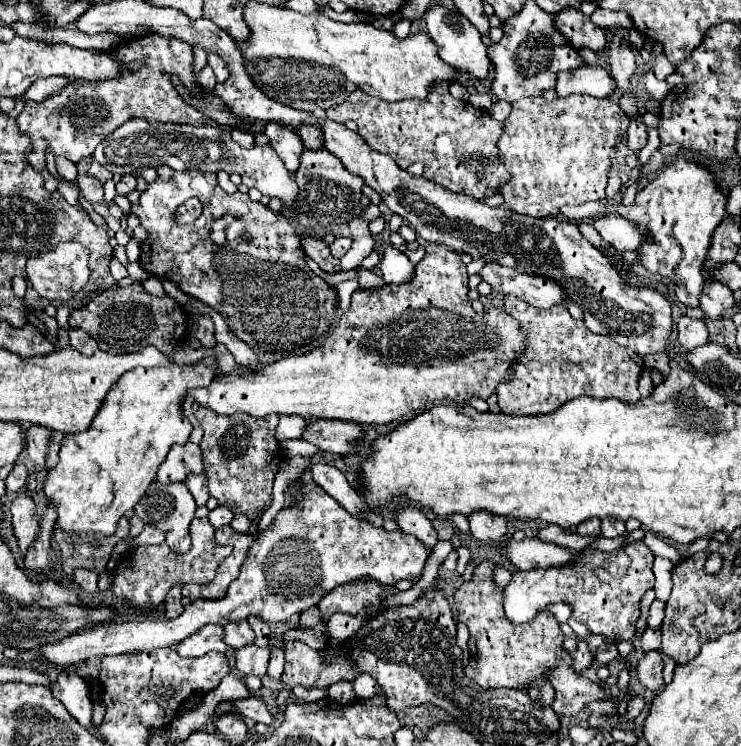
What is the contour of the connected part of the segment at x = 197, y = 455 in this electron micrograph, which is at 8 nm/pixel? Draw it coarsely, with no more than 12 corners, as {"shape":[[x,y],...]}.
{"shape":[[174,444],[157,482],[187,482],[203,474],[199,444]]}

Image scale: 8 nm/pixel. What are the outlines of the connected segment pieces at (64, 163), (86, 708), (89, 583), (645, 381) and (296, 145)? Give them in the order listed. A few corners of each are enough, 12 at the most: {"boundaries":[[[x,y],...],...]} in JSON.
{"boundaries":[[[57,156],[57,174],[69,182],[77,176],[77,166]],[[61,672],[51,692],[85,728],[93,726],[89,682]],[[75,570],[75,584],[89,594],[97,592],[97,574]],[[645,367],[640,380],[639,392],[643,398],[653,389],[649,368]],[[267,122],[265,134],[293,174],[303,144],[279,122]]]}

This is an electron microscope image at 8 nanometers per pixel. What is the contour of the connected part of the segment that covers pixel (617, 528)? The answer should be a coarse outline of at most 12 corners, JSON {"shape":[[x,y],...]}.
{"shape":[[605,518],[601,534],[605,538],[623,536],[625,524]]}

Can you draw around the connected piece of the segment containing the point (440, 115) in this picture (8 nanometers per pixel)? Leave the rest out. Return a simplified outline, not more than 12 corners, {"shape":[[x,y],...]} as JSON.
{"shape":[[439,82],[425,102],[355,90],[329,108],[373,150],[475,200],[509,178],[503,122]]}

